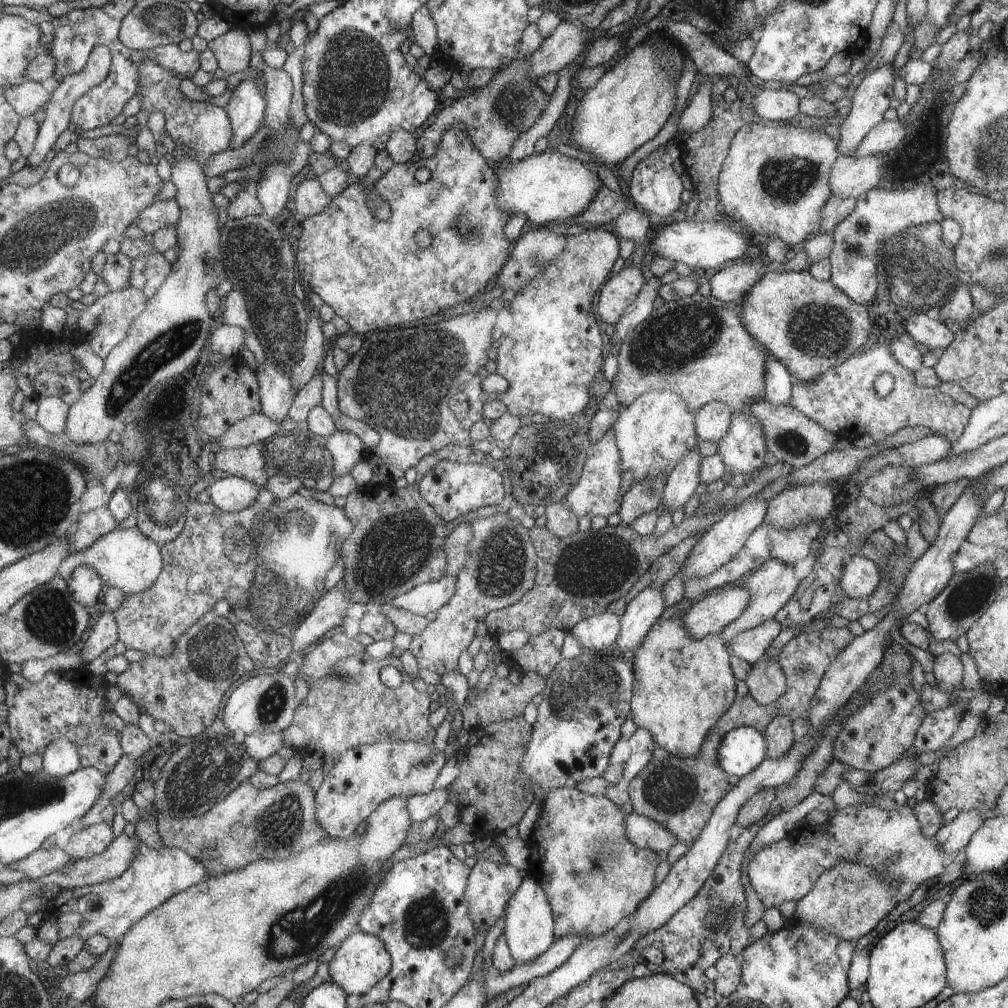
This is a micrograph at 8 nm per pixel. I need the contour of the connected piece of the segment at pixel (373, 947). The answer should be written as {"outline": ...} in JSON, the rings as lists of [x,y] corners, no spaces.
{"outline":[[[359,929],[339,944],[335,955],[329,962],[331,980],[356,998],[374,988],[391,971],[391,968],[391,953],[386,950],[384,943],[376,936]]]}

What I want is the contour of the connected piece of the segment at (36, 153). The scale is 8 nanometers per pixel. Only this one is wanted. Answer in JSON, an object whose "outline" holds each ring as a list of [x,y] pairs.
{"outline":[[[96,45],[94,50],[91,51],[90,58],[87,59],[86,66],[82,67],[81,71],[66,75],[61,80],[61,83],[50,86],[51,99],[44,110],[46,117],[42,125],[39,126],[39,136],[35,144],[35,150],[27,158],[29,166],[38,166],[44,160],[58,136],[68,128],[74,103],[83,94],[86,94],[88,89],[94,88],[104,82],[104,79],[109,75],[112,59],[110,49],[106,45]]]}

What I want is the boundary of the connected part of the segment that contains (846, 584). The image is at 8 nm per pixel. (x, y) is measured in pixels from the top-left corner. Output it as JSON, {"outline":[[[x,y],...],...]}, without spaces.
{"outline":[[[860,555],[851,556],[843,568],[840,588],[844,596],[867,599],[882,582],[882,573],[875,562]]]}

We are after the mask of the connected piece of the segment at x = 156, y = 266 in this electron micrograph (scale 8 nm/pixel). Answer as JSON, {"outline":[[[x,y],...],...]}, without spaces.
{"outline":[[[152,251],[133,259],[129,286],[152,298],[171,271],[171,264],[162,253]]]}

